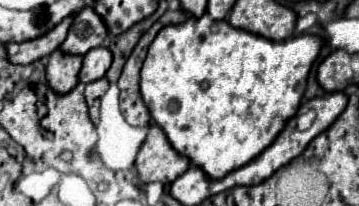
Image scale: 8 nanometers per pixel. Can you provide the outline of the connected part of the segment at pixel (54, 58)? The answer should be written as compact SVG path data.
M57 48L47 62L47 82L55 92L65 94L77 86L79 70L81 70L81 56L65 54L61 48Z

